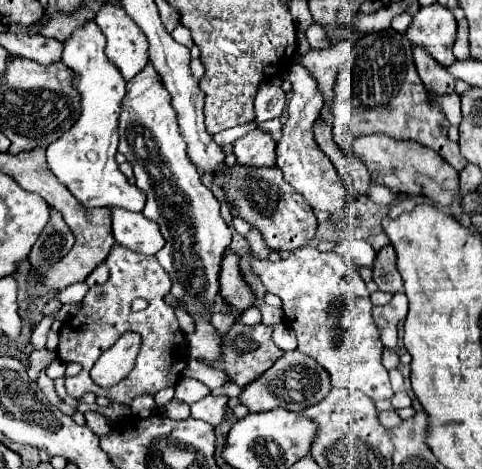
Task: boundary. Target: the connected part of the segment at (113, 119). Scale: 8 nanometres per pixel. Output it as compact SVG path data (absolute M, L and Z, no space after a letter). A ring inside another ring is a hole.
M94 19L86 21L82 27L76 27L64 41L62 61L78 73L76 87L82 93L82 113L72 131L64 133L62 139L48 145L46 163L58 181L68 187L68 191L84 207L120 207L140 213L146 205L146 193L136 185L130 185L114 161L118 149L116 123L120 117L120 101L126 95L126 81L120 71L116 71L116 67L106 59L104 45L106 37Z

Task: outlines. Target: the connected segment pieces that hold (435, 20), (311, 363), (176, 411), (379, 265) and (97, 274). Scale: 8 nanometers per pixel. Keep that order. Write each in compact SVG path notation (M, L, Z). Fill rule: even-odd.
M440 3L420 7L414 15L406 37L426 49L438 63L450 67L456 57L452 55L452 45L456 39L456 19L450 9Z
M290 351L290 353L284 353L284 357L280 357L262 375L262 379L256 379L256 383L250 383L242 391L240 403L244 403L252 413L272 411L276 407L300 413L306 407L320 403L330 389L332 389L330 375L324 371L324 367L320 367L320 363L316 363L314 359L308 359L306 355L300 355L300 351Z
M172 399L164 409L162 409L164 415L168 415L170 419L188 419L190 417L190 407L186 403L180 403L176 399Z
M386 245L378 251L376 263L374 263L374 283L378 285L380 291L388 291L388 293L402 291L402 277L396 269L396 255L392 245Z
M102 263L100 267L96 267L94 271L92 271L92 275L88 275L88 279L86 279L86 283L88 283L88 287L94 287L96 283L98 285L104 285L109 278L109 270L106 269L106 265Z

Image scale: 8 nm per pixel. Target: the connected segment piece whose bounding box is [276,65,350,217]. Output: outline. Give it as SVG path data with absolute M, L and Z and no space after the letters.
M290 67L286 73L286 79L292 83L292 99L288 103L288 121L282 129L282 139L276 145L276 167L282 169L286 183L290 183L304 201L316 209L316 211L326 211L336 217L344 217L346 205L348 205L348 187L344 185L342 177L334 169L332 161L322 153L322 149L316 145L314 135L312 135L312 125L320 115L320 109L324 107L324 97L318 89L316 79L312 73L302 67Z

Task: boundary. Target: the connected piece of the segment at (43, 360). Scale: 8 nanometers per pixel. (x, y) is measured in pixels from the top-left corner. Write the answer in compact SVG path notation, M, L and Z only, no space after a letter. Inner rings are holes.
M42 349L42 351L32 351L32 353L28 355L28 375L30 375L30 379L36 381L38 371L40 371L48 361L52 361L54 357L56 357L56 355L50 353L50 351L46 351L46 349Z

